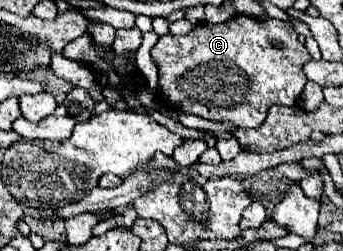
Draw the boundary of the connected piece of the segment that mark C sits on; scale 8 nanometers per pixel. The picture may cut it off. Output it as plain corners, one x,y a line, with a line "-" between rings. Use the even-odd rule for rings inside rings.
234,16
222,24
198,24
186,36
166,34
152,48
152,58
160,74
160,90
164,98
190,112
214,122
232,122
238,128
258,128
266,118
270,106
296,106
306,86
302,66
310,60
306,46
298,40
296,30
282,20
256,20
250,16

